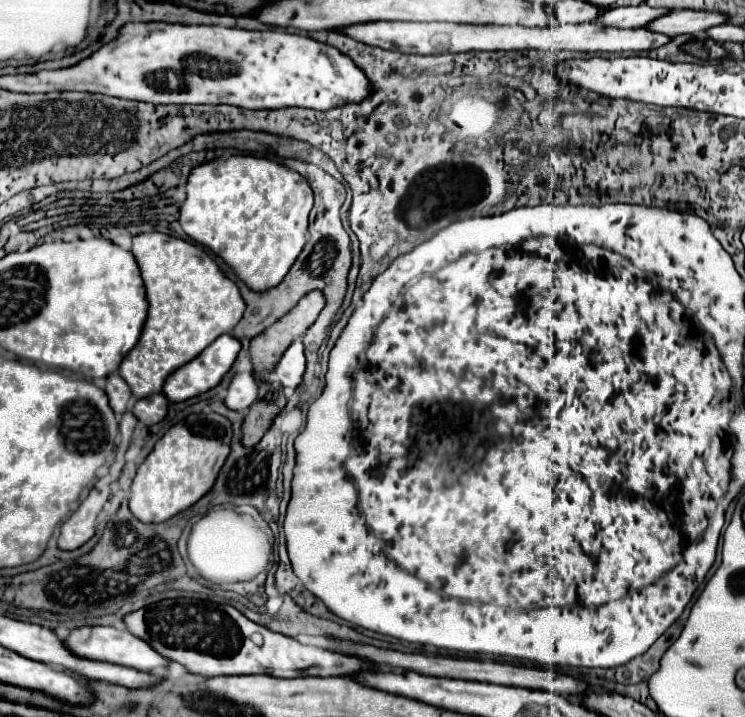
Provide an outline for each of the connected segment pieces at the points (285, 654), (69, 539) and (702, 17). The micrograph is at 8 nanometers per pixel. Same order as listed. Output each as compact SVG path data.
M165 599L161 603L153 603L147 609L139 609L125 617L125 623L129 631L147 643L151 643L163 657L185 665L191 673L199 673L205 677L217 677L217 675L271 675L271 677L301 677L301 675L313 675L313 677L351 677L355 671L371 667L379 669L377 665L363 661L355 655L335 653L331 649L303 645L293 637L273 633L271 629L257 625L249 621L241 611L237 611L231 605L219 605L211 601L195 601L195 599Z
M111 471L107 477L99 479L87 499L81 503L81 507L61 525L59 533L59 549L63 551L73 551L79 549L83 543L87 543L95 535L95 523L97 515L101 513L103 505L109 499L109 481L117 479L119 471Z
M671 11L659 19L655 19L653 23L647 25L647 29L651 31L661 31L665 35L681 35L681 33L691 33L697 37L703 37L707 29L717 27L727 23L727 15L725 13L717 13L717 11Z

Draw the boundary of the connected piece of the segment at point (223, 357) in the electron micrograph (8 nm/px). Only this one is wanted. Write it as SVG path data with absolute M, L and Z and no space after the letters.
M221 335L217 337L199 357L195 357L191 363L183 365L181 369L177 369L175 373L169 375L169 379L165 381L165 387L163 387L163 393L169 401L187 401L191 397L197 397L213 387L217 387L223 379L223 375L231 369L231 365L235 363L237 359L237 353L241 349L241 343L233 337L233 335Z

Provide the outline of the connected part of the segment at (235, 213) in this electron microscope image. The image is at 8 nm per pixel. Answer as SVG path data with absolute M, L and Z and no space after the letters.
M233 155L229 159L213 159L191 169L187 177L187 199L179 209L179 225L193 241L203 243L229 267L233 267L239 279L243 279L253 291L267 291L283 281L283 275L287 275L303 249L311 207L313 191L303 175L265 157Z

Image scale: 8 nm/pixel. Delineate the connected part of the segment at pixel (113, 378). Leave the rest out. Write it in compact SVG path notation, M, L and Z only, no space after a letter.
M109 375L107 377L107 385L105 385L105 393L109 397L109 405L117 415L123 415L127 411L127 403L131 399L131 389L129 385L117 375Z

